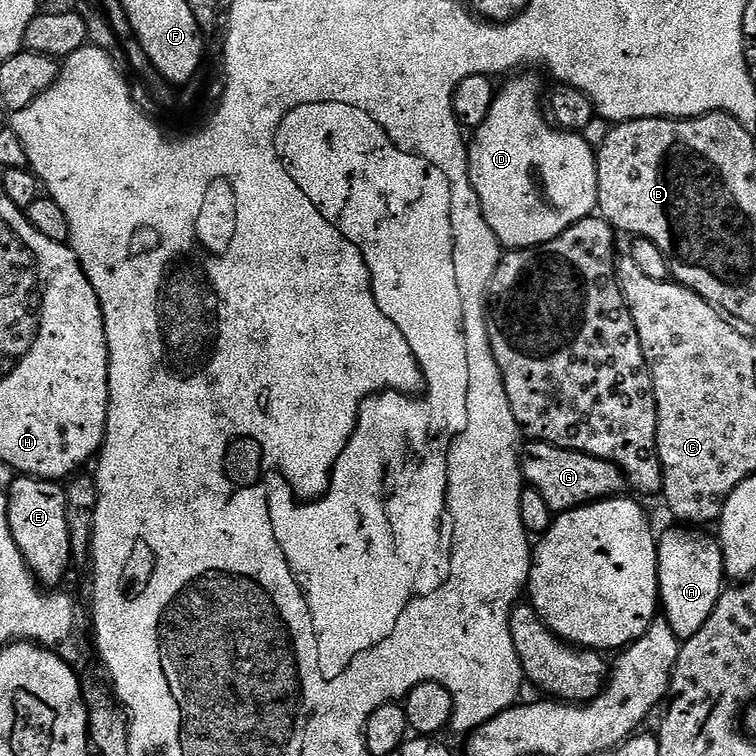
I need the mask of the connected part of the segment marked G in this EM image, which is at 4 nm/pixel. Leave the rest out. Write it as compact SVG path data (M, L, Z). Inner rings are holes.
M532 442L529 445L522 452L522 475L531 487L539 490L553 510L579 508L589 502L616 498L623 493L620 491L624 486L626 488L625 473L610 460L559 448L557 444L547 442Z

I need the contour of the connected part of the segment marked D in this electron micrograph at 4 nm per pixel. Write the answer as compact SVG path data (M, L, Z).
M512 80L505 88L501 87L497 91L496 100L490 106L490 114L486 114L486 122L482 122L482 126L478 126L474 130L476 141L471 141L468 144L468 173L470 174L470 182L478 194L480 205L484 207L484 214L490 222L490 230L494 230L494 234L505 249L539 249L541 246L557 240L570 226L574 226L580 220L584 220L587 216L593 215L598 208L598 166L596 165L596 152L594 148L584 140L581 133L565 132L548 122L540 124L540 116L542 120L542 104L541 101L540 104L536 101L535 90L528 84L519 84L518 81Z

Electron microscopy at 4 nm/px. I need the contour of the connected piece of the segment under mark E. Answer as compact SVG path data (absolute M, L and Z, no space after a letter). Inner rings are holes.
M20 474L15 479L12 492L7 493L8 521L14 542L18 542L18 550L22 550L28 569L41 585L48 590L55 589L63 582L68 567L74 564L64 488L55 480L39 480L36 476Z

